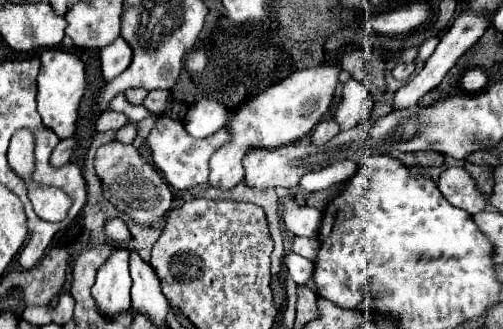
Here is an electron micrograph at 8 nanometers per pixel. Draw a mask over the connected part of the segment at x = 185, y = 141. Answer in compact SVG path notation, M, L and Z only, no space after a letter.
M157 117L151 133L145 137L145 145L151 151L155 167L163 173L163 179L173 189L189 189L189 187L207 183L210 173L209 160L211 153L217 147L221 147L225 141L229 141L227 129L219 129L217 133L213 133L213 135L209 135L205 139L197 139L197 137L191 137L185 131L183 121L171 119L171 117Z

